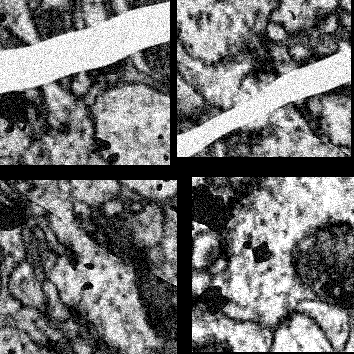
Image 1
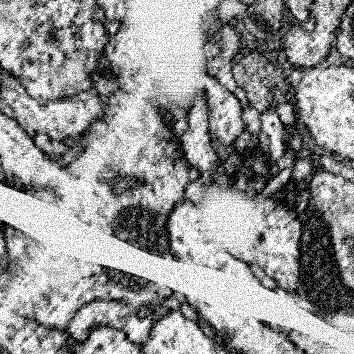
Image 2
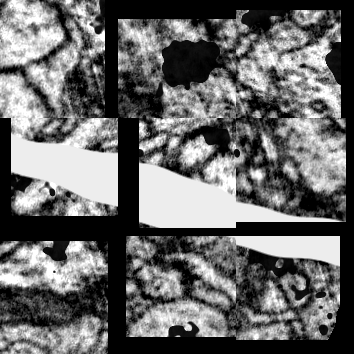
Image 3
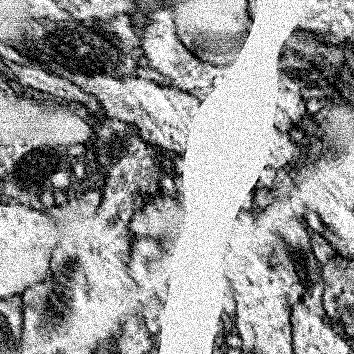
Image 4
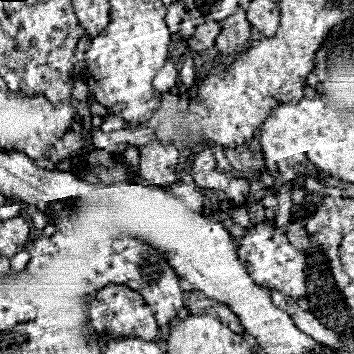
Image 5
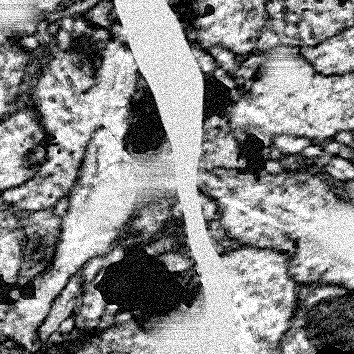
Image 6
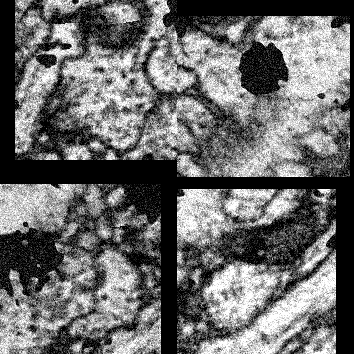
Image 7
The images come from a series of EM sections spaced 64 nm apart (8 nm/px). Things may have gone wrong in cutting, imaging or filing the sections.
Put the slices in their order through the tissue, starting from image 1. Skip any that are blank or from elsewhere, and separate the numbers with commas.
1, 3, 2, 7, 5, 6, 4

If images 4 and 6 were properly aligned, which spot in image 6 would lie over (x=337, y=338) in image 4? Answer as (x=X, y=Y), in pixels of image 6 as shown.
(x=347, y=23)

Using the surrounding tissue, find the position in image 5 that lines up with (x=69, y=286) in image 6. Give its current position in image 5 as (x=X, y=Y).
(x=262, y=287)

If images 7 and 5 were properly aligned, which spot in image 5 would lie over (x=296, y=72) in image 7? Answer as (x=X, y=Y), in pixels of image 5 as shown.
(x=285, y=139)

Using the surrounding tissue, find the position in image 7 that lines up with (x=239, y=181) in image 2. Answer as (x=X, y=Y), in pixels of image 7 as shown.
(x=181, y=313)

